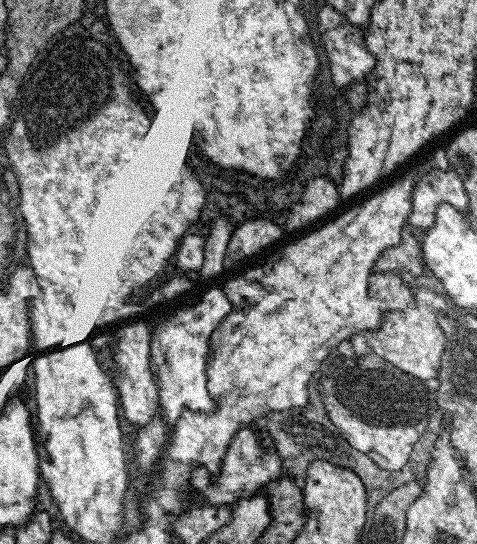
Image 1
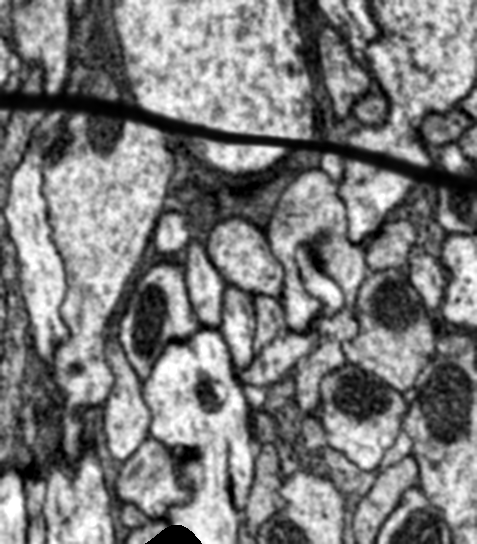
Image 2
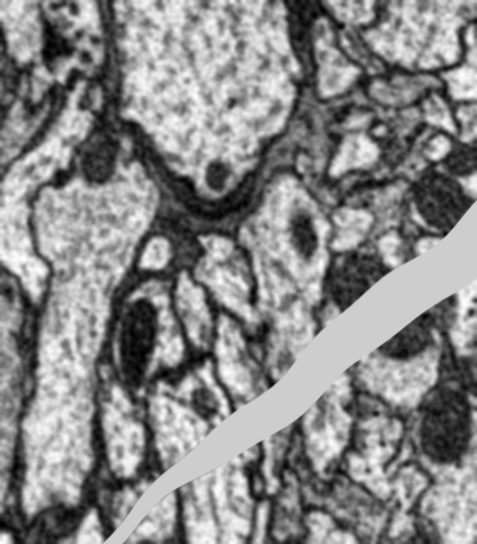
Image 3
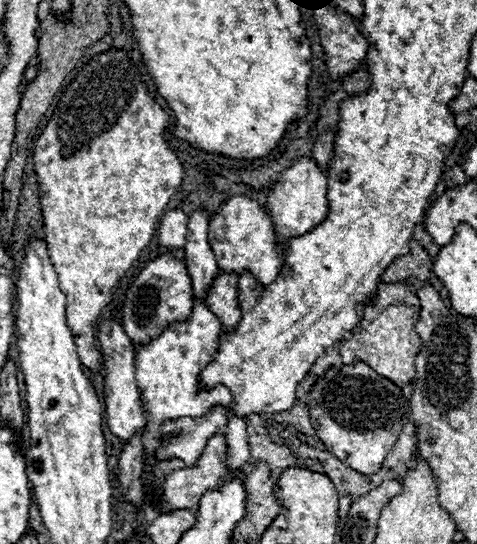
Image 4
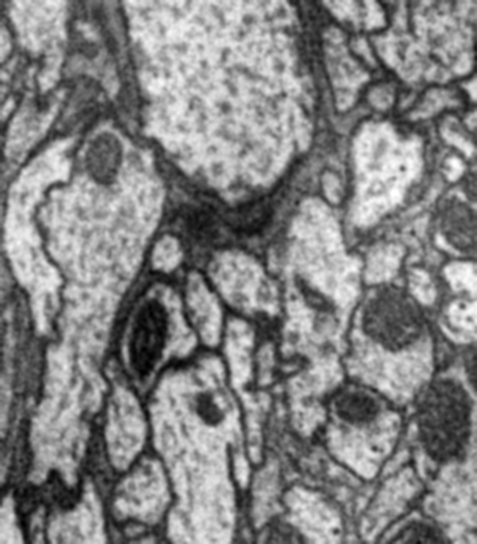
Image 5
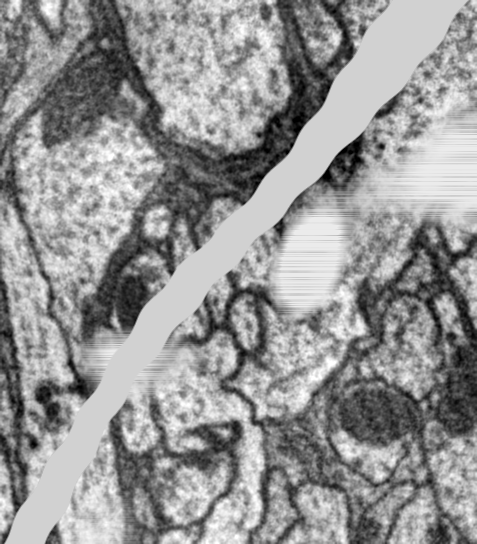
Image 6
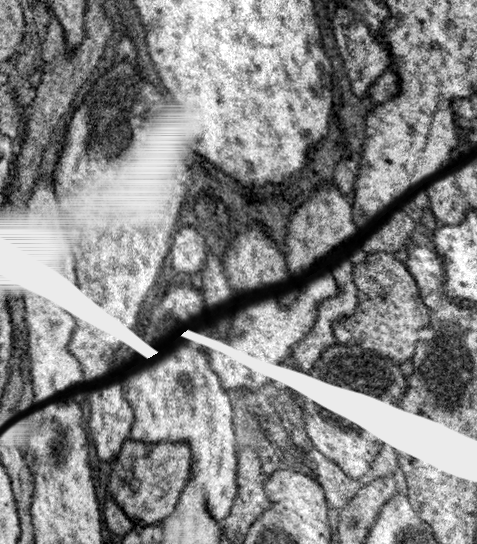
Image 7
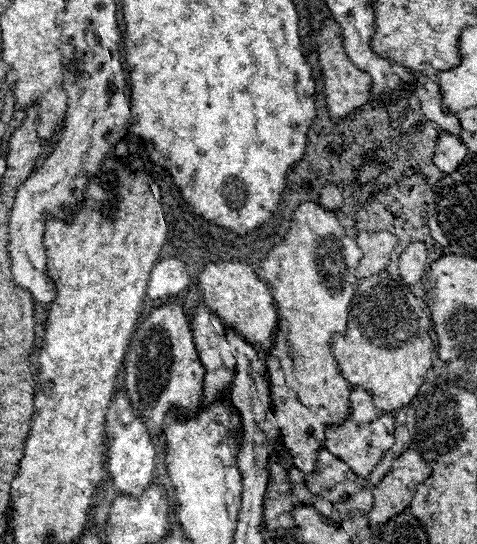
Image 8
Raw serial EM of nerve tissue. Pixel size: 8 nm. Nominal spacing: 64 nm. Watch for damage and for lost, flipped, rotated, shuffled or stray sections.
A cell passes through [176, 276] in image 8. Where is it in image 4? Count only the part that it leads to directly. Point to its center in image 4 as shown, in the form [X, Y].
[173, 232]

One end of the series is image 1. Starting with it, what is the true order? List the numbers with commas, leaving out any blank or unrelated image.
1, 4, 6, 7, 2, 5, 3, 8

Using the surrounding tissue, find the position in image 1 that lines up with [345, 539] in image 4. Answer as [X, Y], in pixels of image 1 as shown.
[374, 540]

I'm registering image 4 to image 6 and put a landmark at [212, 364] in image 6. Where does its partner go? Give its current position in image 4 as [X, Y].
[196, 353]

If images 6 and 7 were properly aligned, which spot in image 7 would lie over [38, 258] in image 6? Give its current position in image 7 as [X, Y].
[75, 277]

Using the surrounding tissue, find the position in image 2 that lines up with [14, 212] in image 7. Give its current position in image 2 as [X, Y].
[0, 200]

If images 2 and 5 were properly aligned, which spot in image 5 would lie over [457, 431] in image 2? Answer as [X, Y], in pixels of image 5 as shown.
[455, 441]

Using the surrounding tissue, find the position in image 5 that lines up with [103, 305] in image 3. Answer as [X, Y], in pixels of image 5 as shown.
[112, 313]

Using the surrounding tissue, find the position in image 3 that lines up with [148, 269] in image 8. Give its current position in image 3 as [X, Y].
[135, 252]

